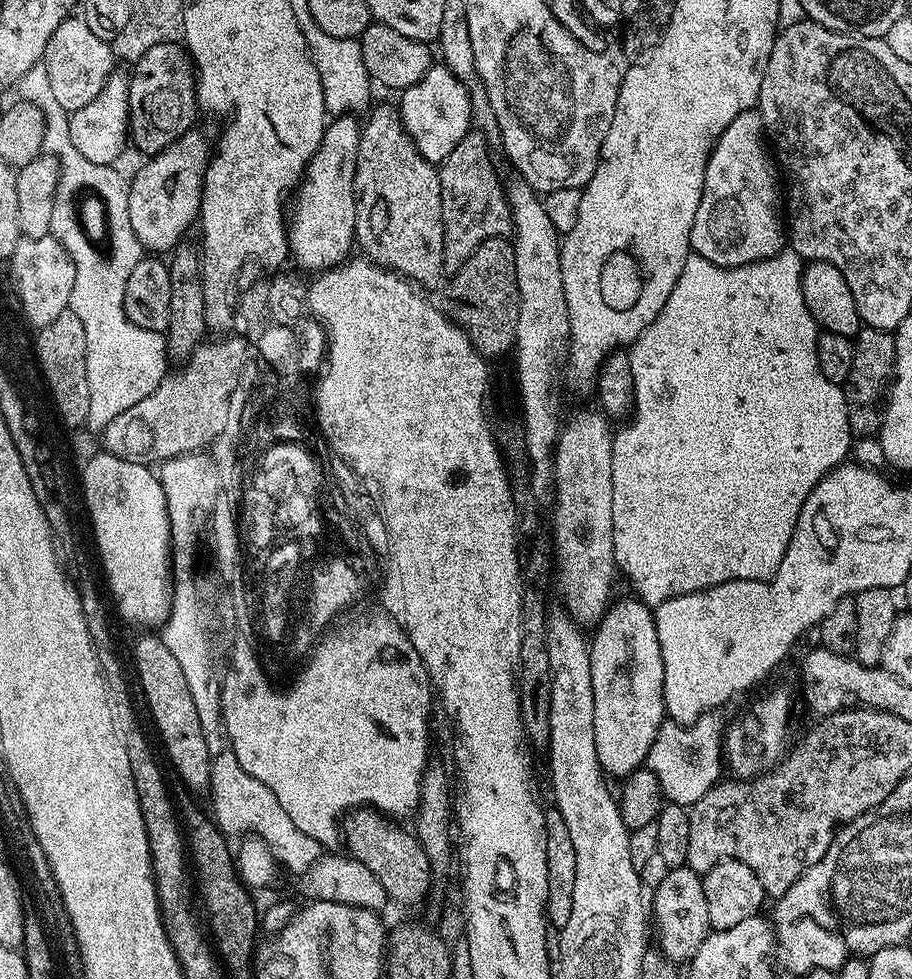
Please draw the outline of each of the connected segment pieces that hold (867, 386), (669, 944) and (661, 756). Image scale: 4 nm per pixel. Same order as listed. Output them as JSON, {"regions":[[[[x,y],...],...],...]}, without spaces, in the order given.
{"regions":[[[[861,327],[852,340],[850,372],[843,385],[844,401],[848,404],[848,425],[853,437],[872,438],[879,433],[882,419],[881,404],[893,379],[895,362],[895,335],[892,332],[884,332],[881,328]]],[[[672,866],[667,871],[652,900],[650,896],[650,920],[656,923],[656,936],[660,939],[659,951],[673,962],[684,962],[696,953],[710,931],[704,882],[701,873],[687,866]]],[[[704,714],[699,718],[692,720],[691,723],[677,723],[675,720],[668,718],[665,719],[665,724],[661,723],[656,729],[656,736],[652,739],[652,744],[648,747],[648,753],[646,755],[646,767],[651,770],[651,772],[656,775],[658,782],[660,783],[660,791],[665,797],[673,804],[683,804],[685,806],[690,806],[694,802],[698,802],[698,798],[702,798],[702,794],[706,794],[712,788],[712,785],[717,783],[721,779],[720,776],[720,764],[722,768],[722,724],[715,720],[715,715]]]]}

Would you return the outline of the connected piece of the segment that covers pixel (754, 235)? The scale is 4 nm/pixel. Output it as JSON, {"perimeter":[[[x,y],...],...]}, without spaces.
{"perimeter":[[[759,111],[738,114],[716,139],[706,166],[702,198],[698,202],[698,214],[694,214],[690,242],[695,255],[723,268],[765,260],[785,247],[782,188],[778,183],[777,165],[766,147],[764,120]]]}

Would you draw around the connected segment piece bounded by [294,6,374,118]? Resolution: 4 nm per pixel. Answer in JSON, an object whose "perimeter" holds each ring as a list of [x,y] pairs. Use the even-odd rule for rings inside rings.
{"perimeter":[[[306,6],[294,7],[294,18],[298,18],[298,26],[306,38],[308,52],[312,56],[314,66],[318,70],[318,78],[322,82],[324,110],[329,117],[339,118],[345,114],[367,113],[373,107],[373,77],[368,75],[366,62],[362,58],[359,39],[334,38],[314,22],[310,10]]]}

